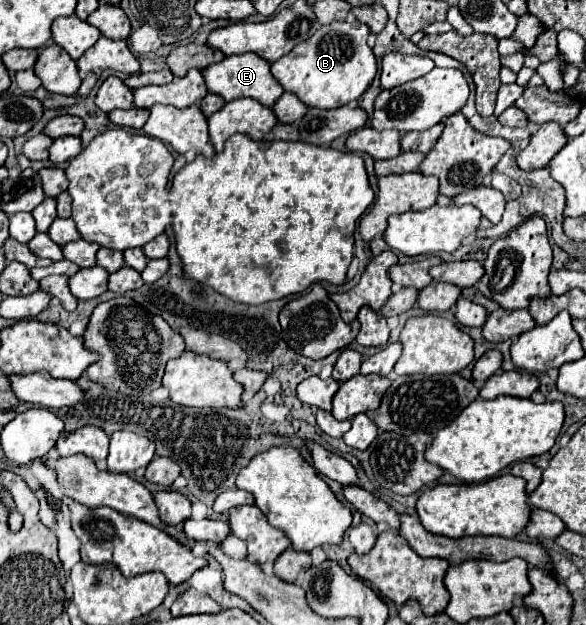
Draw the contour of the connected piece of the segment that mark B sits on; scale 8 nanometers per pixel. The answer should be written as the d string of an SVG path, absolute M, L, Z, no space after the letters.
M338 21L338 23L324 25L310 39L306 39L298 47L294 47L294 51L290 51L290 55L284 55L282 59L278 59L272 65L272 75L280 81L284 91L296 93L298 99L302 99L308 107L334 109L334 107L354 103L368 89L368 85L372 83L372 79L376 77L376 71L378 71L378 61L366 43L368 35L370 35L370 29L358 21L354 21L354 23Z

